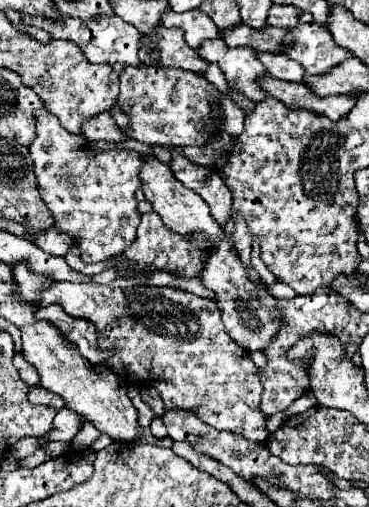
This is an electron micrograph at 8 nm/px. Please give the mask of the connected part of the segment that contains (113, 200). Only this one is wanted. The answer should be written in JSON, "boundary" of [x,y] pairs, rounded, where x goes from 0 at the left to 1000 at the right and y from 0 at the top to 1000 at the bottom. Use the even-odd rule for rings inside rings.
{"boundary":[[[108,215],[98,223],[98,274],[81,286],[81,310],[92,318],[103,377],[146,424],[146,452],[157,452],[163,460],[195,471],[190,487],[206,487],[217,495],[217,511],[228,519],[287,515],[331,499],[331,491],[347,491],[363,479],[369,452],[379,444],[369,377],[385,373],[379,337],[396,318],[385,302],[358,294],[249,298],[228,266],[179,262],[179,254],[168,254],[163,239],[141,223],[130,223],[125,215]]]}

